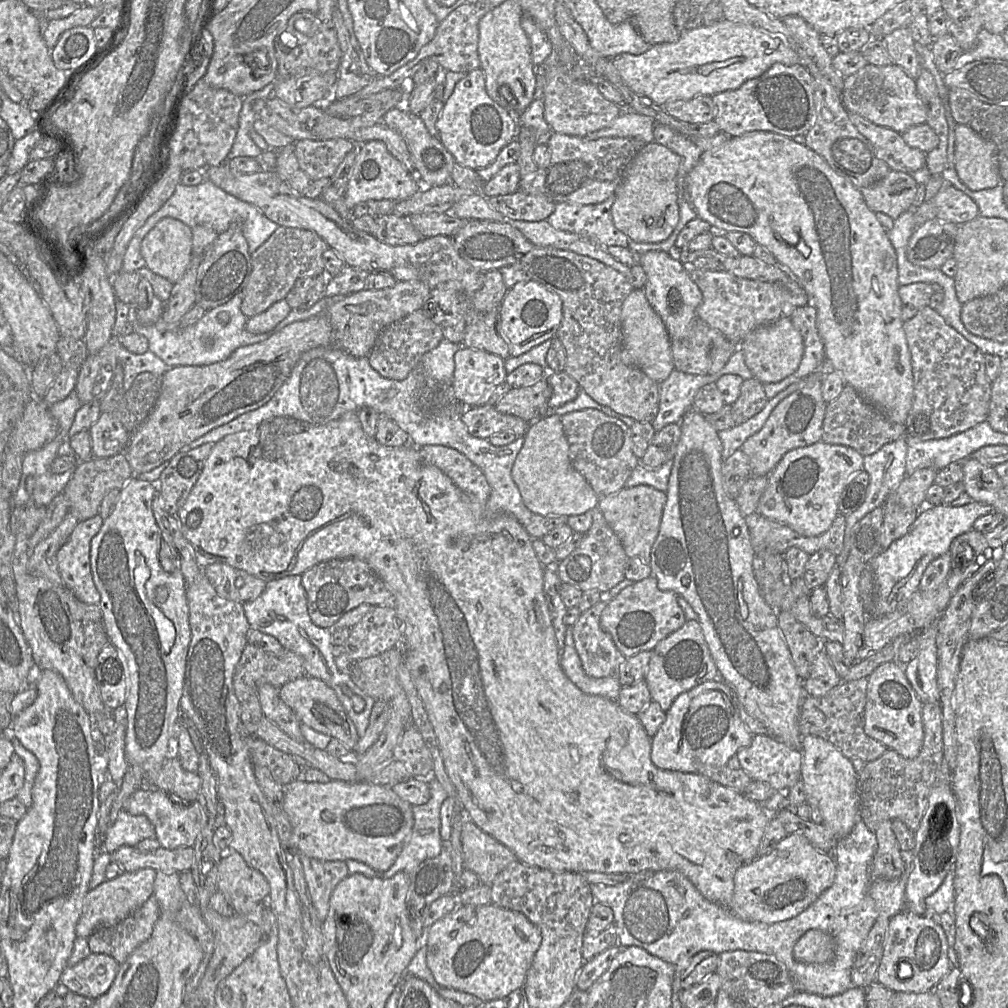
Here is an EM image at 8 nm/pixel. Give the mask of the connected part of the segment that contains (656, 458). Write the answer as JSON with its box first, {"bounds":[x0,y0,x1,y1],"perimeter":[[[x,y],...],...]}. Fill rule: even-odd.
{"bounds":[640,424,681,469],"perimeter":[[[668,424],[655,432],[640,462],[647,469],[657,469],[668,460],[673,460],[681,436],[679,424]]]}

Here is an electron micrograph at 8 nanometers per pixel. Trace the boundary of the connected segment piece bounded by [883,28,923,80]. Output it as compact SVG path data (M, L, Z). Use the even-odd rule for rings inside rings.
M900 28L883 38L894 64L902 67L913 79L923 69L922 61L915 48L915 40L909 28Z

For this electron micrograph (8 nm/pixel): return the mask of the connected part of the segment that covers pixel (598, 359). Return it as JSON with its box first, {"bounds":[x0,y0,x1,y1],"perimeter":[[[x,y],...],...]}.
{"bounds":[453,220,659,422],"perimeter":[[[468,220],[453,237],[460,255],[474,268],[482,272],[513,266],[524,271],[530,280],[556,293],[562,301],[562,320],[556,332],[566,352],[564,372],[598,404],[638,422],[652,422],[659,410],[659,384],[639,368],[628,366],[621,360],[623,331],[622,304],[634,289],[626,276],[604,263],[569,250],[552,246],[536,246],[509,222]]]}

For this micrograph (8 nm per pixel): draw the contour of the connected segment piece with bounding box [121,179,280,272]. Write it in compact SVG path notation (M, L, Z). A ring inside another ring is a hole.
M209 179L194 186L179 183L172 196L133 235L124 255L121 272L134 272L146 266L140 251L141 242L147 233L165 217L178 219L190 228L197 225L210 227L217 234L225 232L231 224L239 223L250 254L254 253L280 227L268 219L259 208L225 192Z

